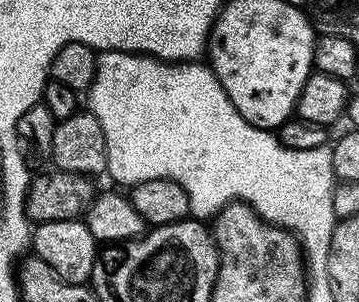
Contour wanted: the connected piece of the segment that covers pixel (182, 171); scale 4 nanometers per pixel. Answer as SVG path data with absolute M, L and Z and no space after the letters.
M105 50L97 57L97 72L89 91L89 97L91 97L90 113L97 116L97 120L101 124L101 132L105 132L106 173L111 174L113 181L124 182L124 187L130 188L135 183L144 182L145 180L172 178L174 182L181 184L181 188L185 188L185 192L189 192L191 214L196 219L214 219L215 215L225 209L230 202L240 201L258 212L267 222L271 222L274 226L281 226L285 230L290 230L299 239L304 255L319 254L319 256L325 256L329 252L329 240L333 240L333 228L337 221L333 212L333 196L335 195L337 179L333 172L333 156L330 149L327 146L305 148L304 150L285 148L285 144L281 144L272 131L262 130L253 124L249 124L249 120L245 120L245 116L241 116L241 112L237 112L237 108L233 108L225 88L221 88L221 84L215 73L211 71L210 65L199 60L190 64L168 64L160 62L158 58L148 58L146 54L130 54L124 50Z

